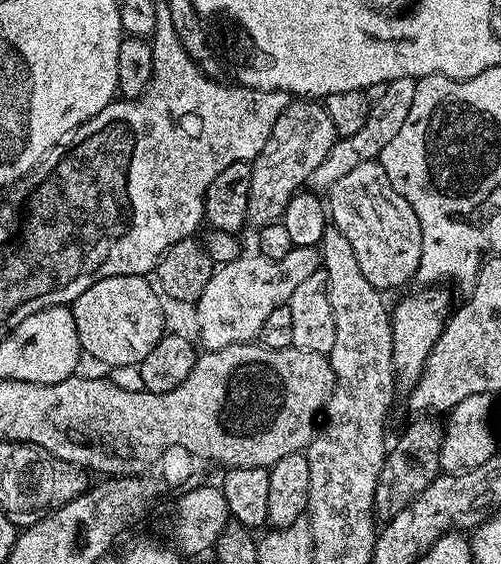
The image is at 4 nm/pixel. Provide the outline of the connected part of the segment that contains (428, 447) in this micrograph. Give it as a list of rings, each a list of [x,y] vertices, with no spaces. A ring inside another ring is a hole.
[[[414,417],[414,420],[411,421],[410,424],[406,427],[406,432],[403,433],[402,436],[399,437],[398,440],[393,440],[392,446],[389,448],[386,464],[382,466],[382,472],[380,473],[380,477],[376,481],[376,497],[374,498],[374,514],[377,516],[379,520],[385,521],[387,519],[391,519],[392,517],[396,517],[396,513],[400,513],[400,509],[404,509],[412,500],[416,497],[420,497],[420,493],[424,493],[424,489],[428,489],[428,485],[432,485],[432,481],[436,476],[440,474],[442,471],[442,466],[440,465],[440,445],[442,444],[442,433],[444,430],[443,424],[441,422],[438,423],[434,417]]]

